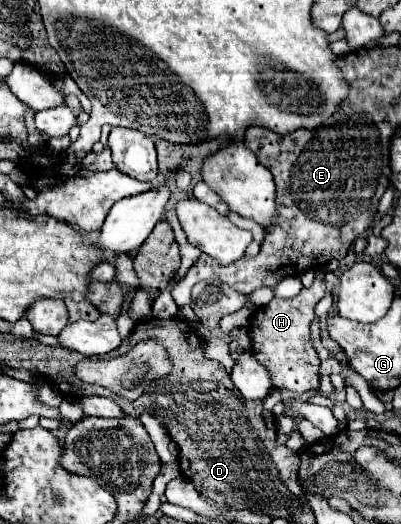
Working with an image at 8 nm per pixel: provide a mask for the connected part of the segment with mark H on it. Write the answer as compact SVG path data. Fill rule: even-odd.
M317 287L301 289L301 293L297 297L291 297L291 299L271 299L265 307L259 307L251 315L249 327L251 327L251 333L253 333L255 357L257 357L257 361L261 365L265 365L269 369L273 387L277 387L277 389L287 389L291 393L299 393L301 395L301 393L307 393L307 391L313 391L313 389L319 387L319 357L317 357L317 351L311 345L309 325L311 325L311 321L315 317L313 309L319 303L321 295L323 295L321 289L317 289Z

